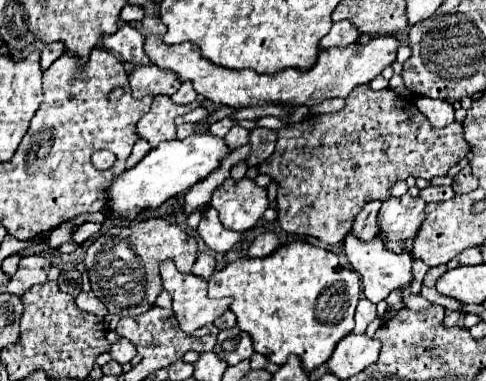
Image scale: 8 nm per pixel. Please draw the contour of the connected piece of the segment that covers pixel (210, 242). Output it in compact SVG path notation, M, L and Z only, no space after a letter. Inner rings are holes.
M210 208L202 216L200 226L198 226L198 234L206 242L206 246L214 252L228 252L234 248L234 244L238 244L242 240L240 232L234 232L234 230L228 230L222 226L218 212L214 208Z

